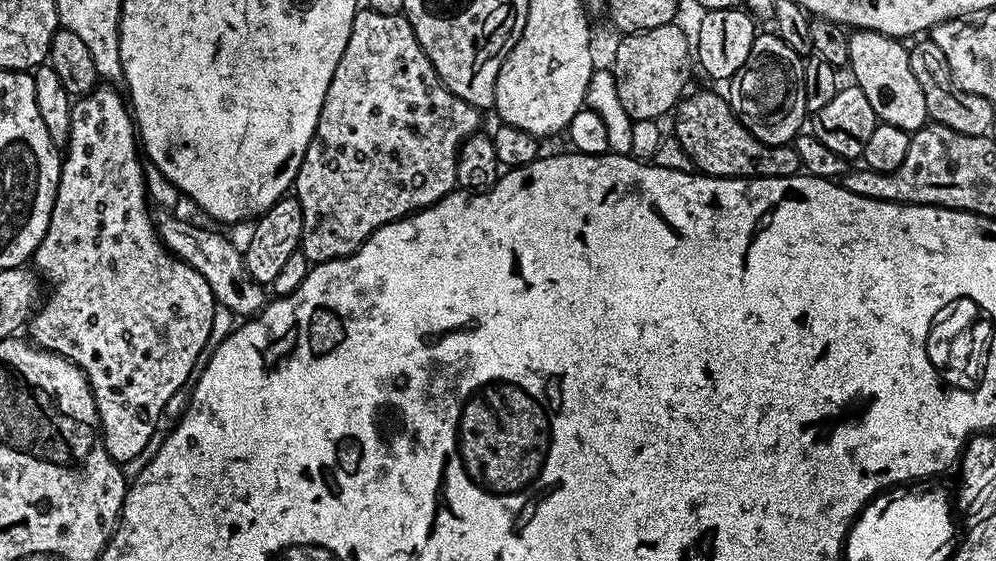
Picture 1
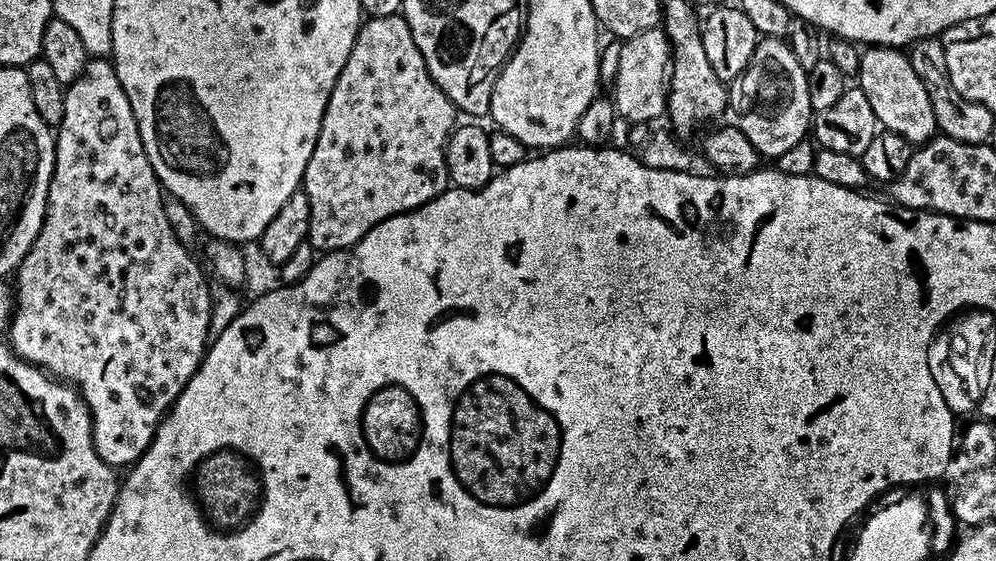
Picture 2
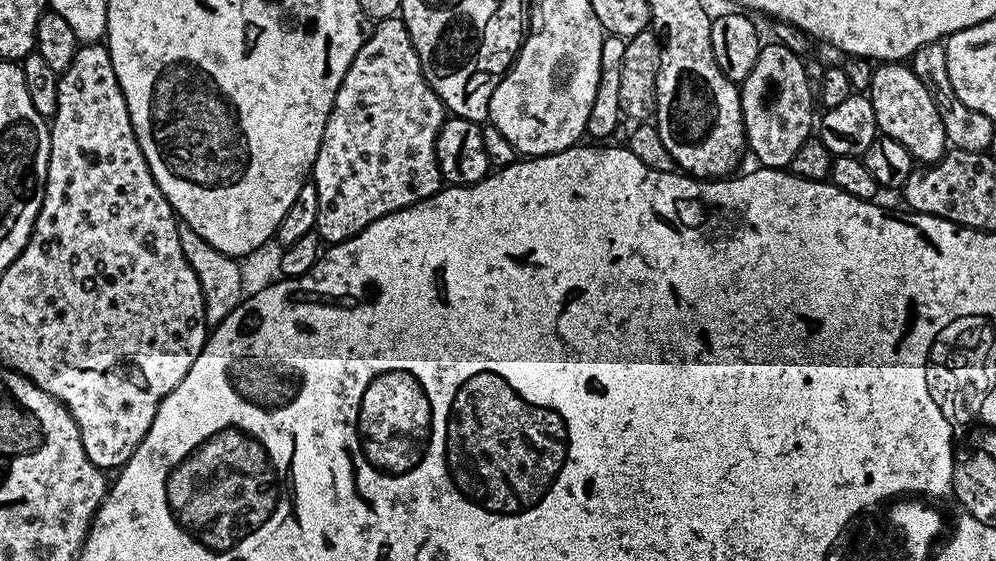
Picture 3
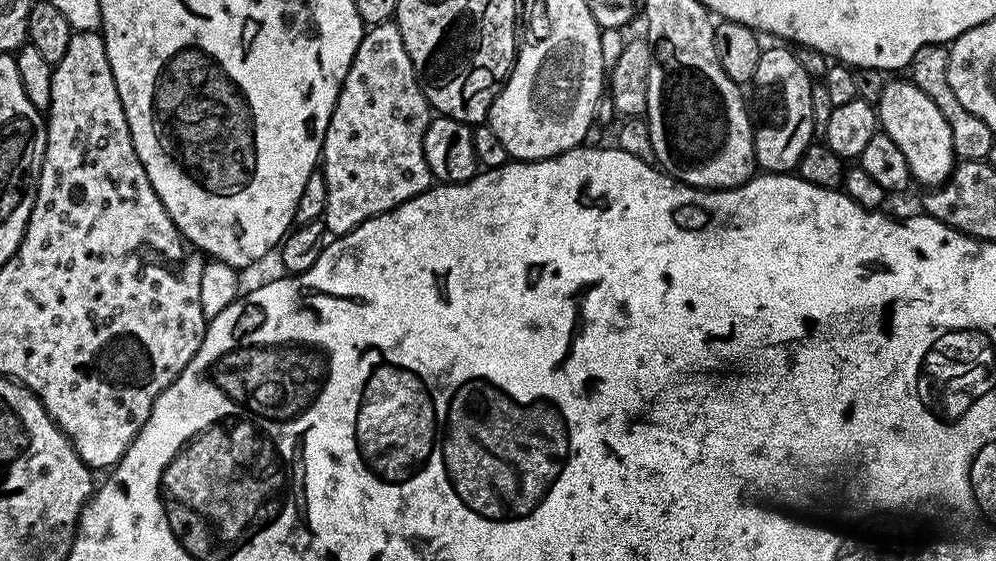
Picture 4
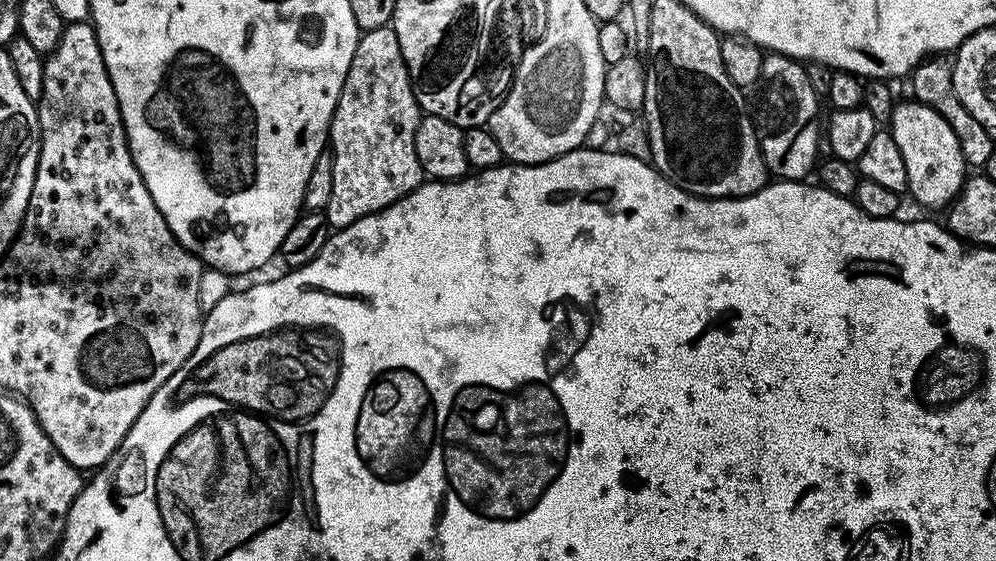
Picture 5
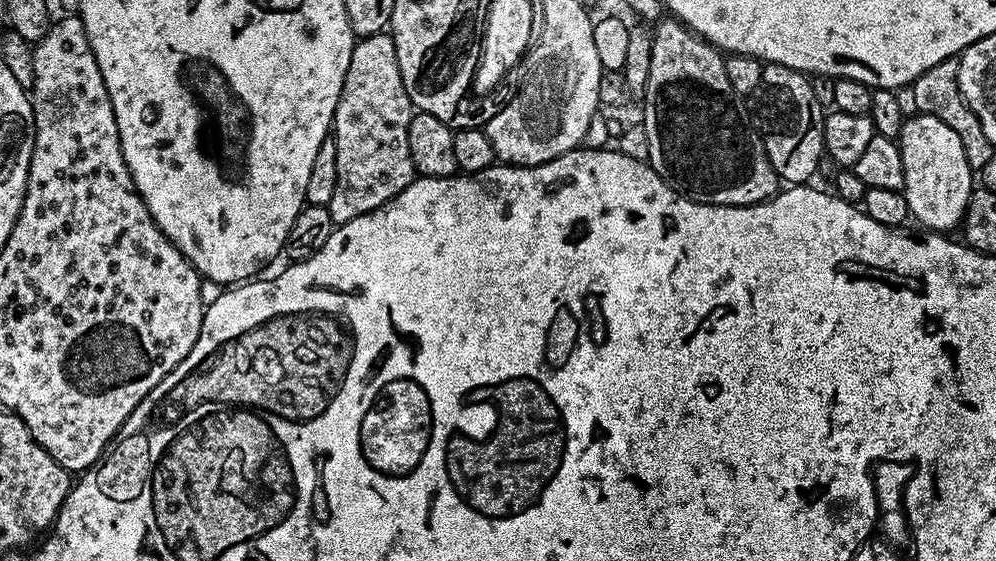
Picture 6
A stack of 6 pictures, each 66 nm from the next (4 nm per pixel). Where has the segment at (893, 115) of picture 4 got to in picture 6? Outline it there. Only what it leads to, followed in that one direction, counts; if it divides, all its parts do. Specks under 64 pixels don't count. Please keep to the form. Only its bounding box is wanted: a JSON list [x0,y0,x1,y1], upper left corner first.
[898,114,974,233]

